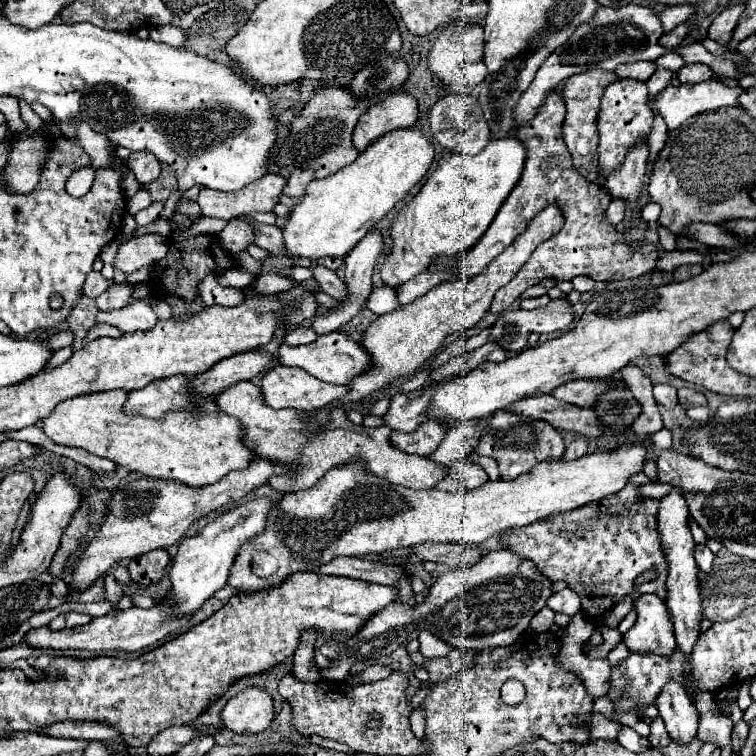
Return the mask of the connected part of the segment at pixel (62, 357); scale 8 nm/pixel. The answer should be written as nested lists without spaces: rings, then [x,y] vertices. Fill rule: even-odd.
[[[68,346],[68,348],[62,348],[60,352],[54,352],[52,358],[48,360],[48,364],[44,366],[44,370],[54,370],[54,368],[58,368],[58,366],[64,364],[70,356],[72,356],[72,348],[70,348],[70,346]]]

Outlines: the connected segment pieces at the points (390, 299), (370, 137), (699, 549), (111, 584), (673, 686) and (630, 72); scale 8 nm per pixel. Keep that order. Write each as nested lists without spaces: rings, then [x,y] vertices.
[[[374,288],[372,294],[370,294],[368,308],[374,314],[380,316],[380,314],[390,314],[390,312],[398,310],[400,308],[400,302],[398,302],[394,290],[390,290],[390,288]]]
[[[394,92],[360,116],[352,134],[352,142],[358,152],[364,152],[372,142],[382,138],[384,134],[402,128],[412,128],[416,120],[416,100],[406,92]]]
[[[696,544],[694,546],[694,556],[696,556],[698,568],[704,570],[704,572],[708,572],[710,566],[712,566],[712,558],[714,558],[714,554],[710,552],[710,548],[706,544]]]
[[[108,572],[106,574],[106,578],[104,578],[104,586],[106,586],[106,600],[110,602],[110,604],[116,604],[120,598],[122,598],[122,588],[118,586],[118,582],[114,580],[114,576]]]
[[[670,682],[658,696],[656,708],[660,710],[666,730],[676,744],[684,746],[696,738],[700,716],[680,684]]]
[[[634,62],[634,64],[626,64],[626,66],[618,66],[616,74],[618,74],[618,78],[634,78],[634,80],[646,82],[654,74],[654,70],[656,70],[654,62]]]

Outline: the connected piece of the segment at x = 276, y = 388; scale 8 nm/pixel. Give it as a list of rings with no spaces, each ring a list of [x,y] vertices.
[[[278,364],[276,368],[268,370],[262,378],[262,394],[268,406],[272,408],[298,408],[298,410],[318,410],[324,408],[328,404],[332,404],[334,400],[340,400],[342,396],[348,394],[348,386],[334,386],[334,384],[326,384],[314,376],[310,376],[306,370],[302,368],[288,368]]]

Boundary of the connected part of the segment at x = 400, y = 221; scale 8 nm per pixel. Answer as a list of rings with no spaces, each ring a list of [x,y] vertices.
[[[494,138],[476,154],[448,152],[440,158],[420,192],[402,208],[392,224],[394,248],[390,264],[382,266],[382,280],[388,286],[402,286],[430,266],[434,256],[466,254],[486,232],[502,202],[518,184],[526,162],[526,146],[518,138]]]

